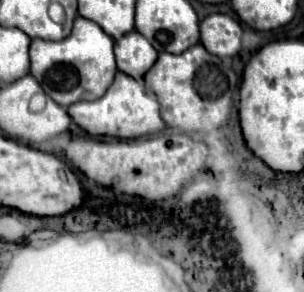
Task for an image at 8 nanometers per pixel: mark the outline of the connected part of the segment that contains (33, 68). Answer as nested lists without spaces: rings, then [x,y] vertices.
[[[78,16],[68,38],[50,42],[34,38],[30,44],[30,74],[40,82],[40,88],[60,106],[68,108],[80,100],[98,100],[104,96],[116,76],[114,40],[92,20]]]

